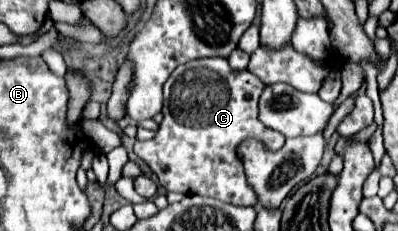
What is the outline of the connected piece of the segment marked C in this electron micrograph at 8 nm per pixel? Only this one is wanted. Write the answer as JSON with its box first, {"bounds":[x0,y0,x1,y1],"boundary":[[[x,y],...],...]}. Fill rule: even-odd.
{"bounds":[135,56,285,206],"boundary":[[[219,56],[197,58],[177,66],[163,84],[163,122],[151,140],[137,140],[135,154],[157,174],[159,184],[169,192],[199,194],[235,206],[253,206],[255,192],[245,180],[237,148],[243,140],[255,138],[277,152],[285,136],[259,122],[259,96],[265,84],[249,70],[233,72]]]}

